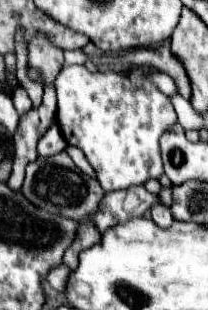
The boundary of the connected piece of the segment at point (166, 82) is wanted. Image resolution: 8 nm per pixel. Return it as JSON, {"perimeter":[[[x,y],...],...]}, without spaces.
{"perimeter":[[[158,72],[153,74],[150,78],[152,82],[158,86],[158,89],[167,96],[170,97],[178,93],[174,80],[168,74]]]}

